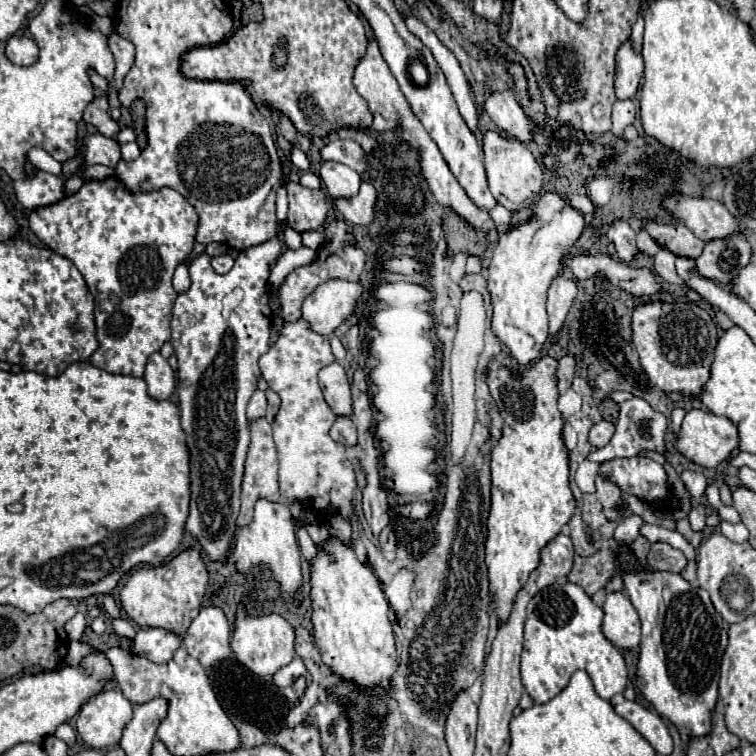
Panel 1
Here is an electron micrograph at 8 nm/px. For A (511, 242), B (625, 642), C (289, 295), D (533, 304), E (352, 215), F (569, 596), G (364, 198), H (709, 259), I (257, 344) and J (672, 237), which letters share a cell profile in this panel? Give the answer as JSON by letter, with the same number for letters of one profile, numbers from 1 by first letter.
{"A":1,"B":2,"C":3,"D":1,"E":4,"F":5,"G":4,"H":6,"I":7,"J":8}

